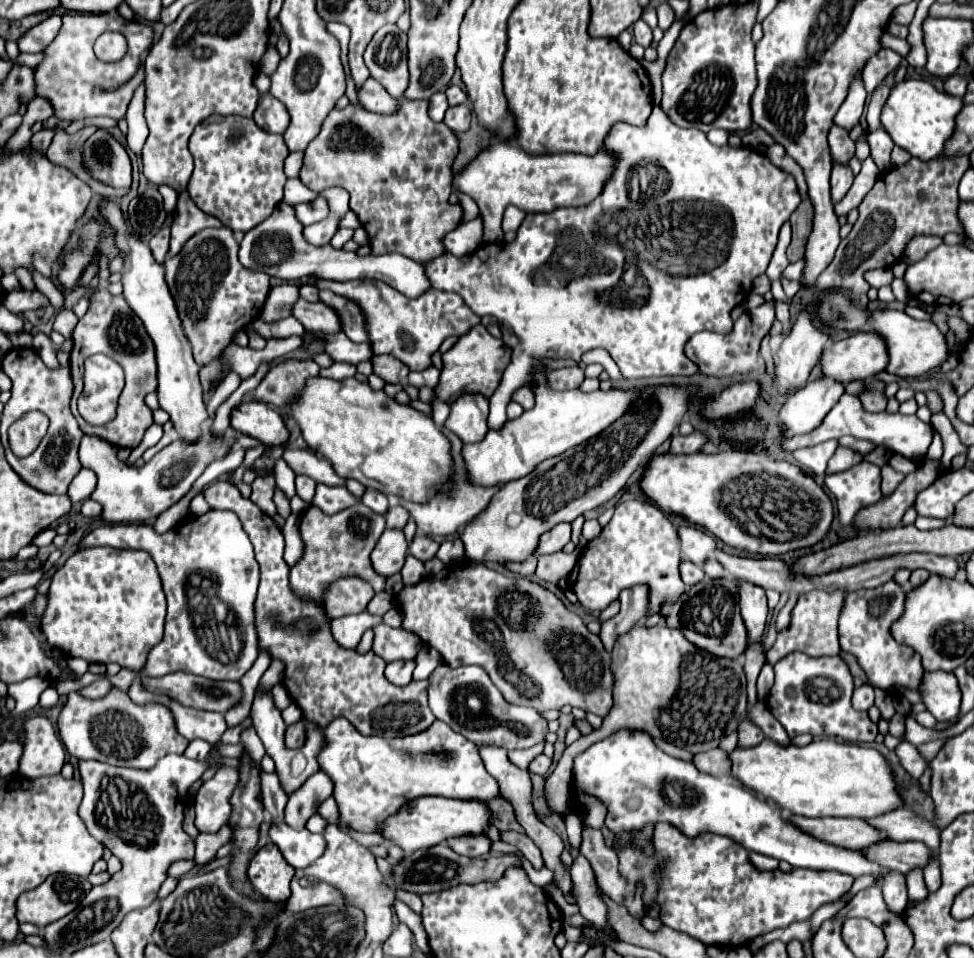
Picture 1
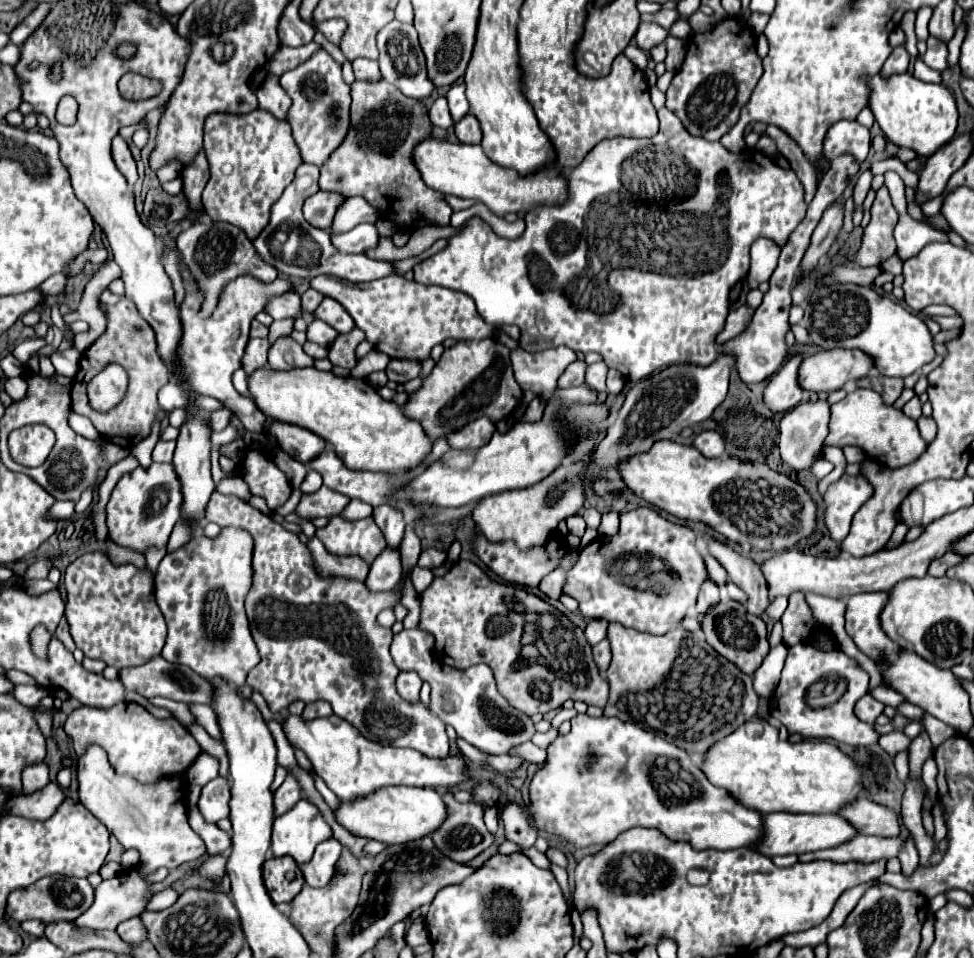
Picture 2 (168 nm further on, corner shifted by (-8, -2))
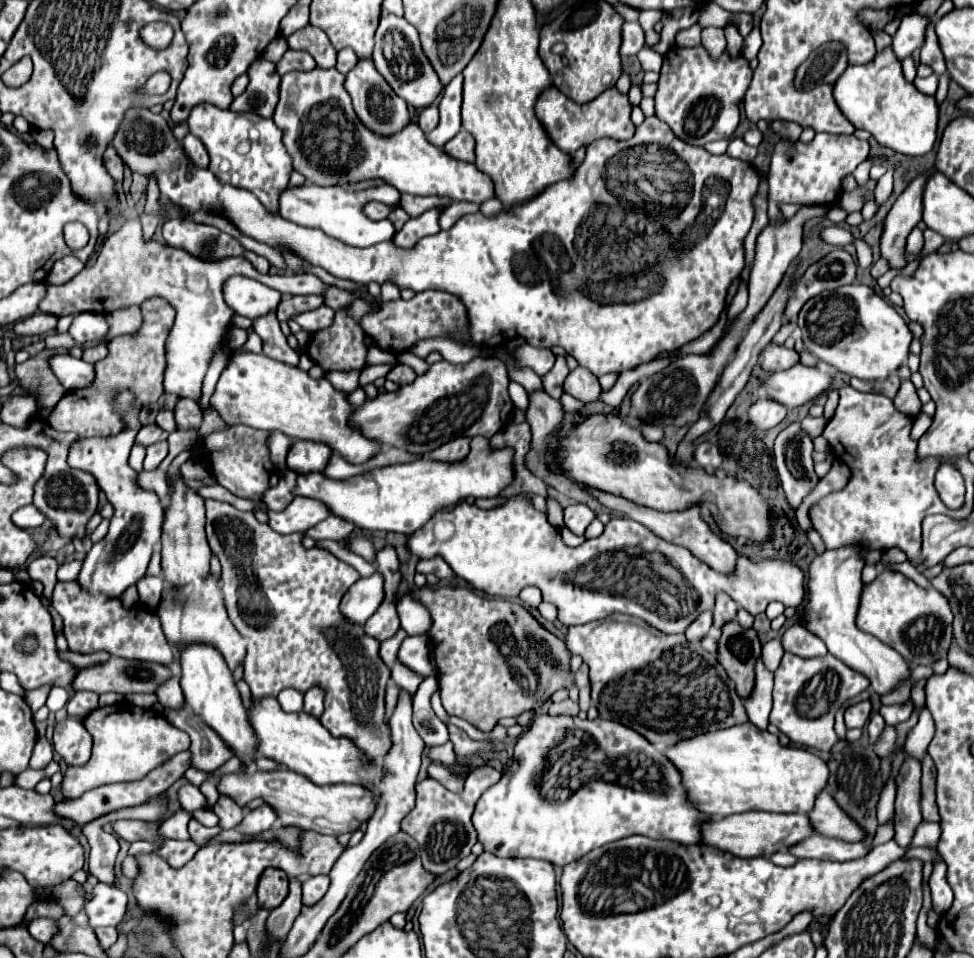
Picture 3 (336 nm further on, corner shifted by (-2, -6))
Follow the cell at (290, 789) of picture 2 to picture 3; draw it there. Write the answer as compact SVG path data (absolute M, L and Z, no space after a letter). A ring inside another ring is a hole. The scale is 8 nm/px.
M265 804L265 806L259 806L253 812L245 814L243 822L239 824L239 830L243 834L259 834L263 830L269 830L275 824L275 820L277 820L275 810L269 804Z

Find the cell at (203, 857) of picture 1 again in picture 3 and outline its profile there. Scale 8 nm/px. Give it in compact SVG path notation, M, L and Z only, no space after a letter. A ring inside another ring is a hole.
M211 809L198 810L194 812L193 817L206 827L217 826L219 822L219 818Z

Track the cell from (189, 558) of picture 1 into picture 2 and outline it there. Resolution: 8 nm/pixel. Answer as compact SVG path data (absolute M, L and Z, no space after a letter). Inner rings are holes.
M223 528L215 540L195 536L161 560L155 576L155 596L169 628L161 652L165 660L189 666L207 680L221 676L237 688L245 684L249 670L259 662L245 616L245 594L253 576L251 554L253 538L249 532Z

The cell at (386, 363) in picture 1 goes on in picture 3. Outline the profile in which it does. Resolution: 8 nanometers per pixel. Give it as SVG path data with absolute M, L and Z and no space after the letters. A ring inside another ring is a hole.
M397 364L397 366L391 368L391 372L387 374L387 380L397 382L397 384L409 384L409 382L415 380L415 376L417 376L417 374L413 372L413 368L403 366L403 364Z

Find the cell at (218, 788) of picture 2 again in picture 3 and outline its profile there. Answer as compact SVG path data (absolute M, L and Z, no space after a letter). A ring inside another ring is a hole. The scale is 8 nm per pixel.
M185 784L181 790L179 790L179 800L181 800L181 806L187 810L187 812L195 812L195 810L209 810L209 804L207 804L207 798L205 794L193 786L193 784Z

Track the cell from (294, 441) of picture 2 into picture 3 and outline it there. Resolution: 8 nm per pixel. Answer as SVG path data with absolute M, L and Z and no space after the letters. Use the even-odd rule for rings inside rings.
M295 440L287 454L287 466L297 474L315 472L315 470L323 472L329 456L331 456L331 448L327 448L325 444Z

